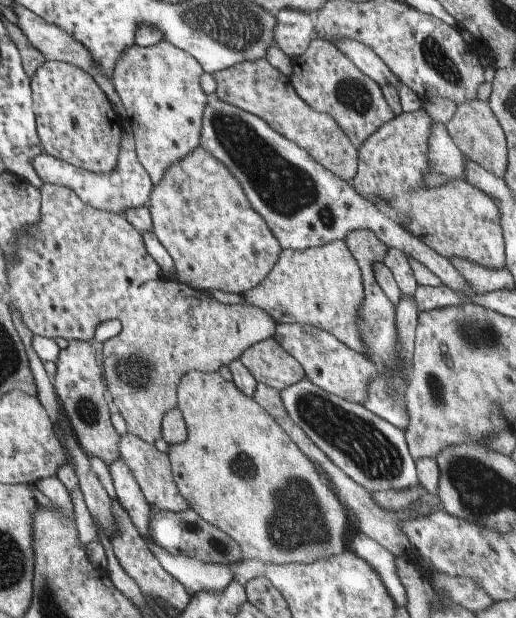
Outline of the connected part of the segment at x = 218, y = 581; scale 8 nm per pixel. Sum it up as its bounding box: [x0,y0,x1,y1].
[143,538,232,594]

